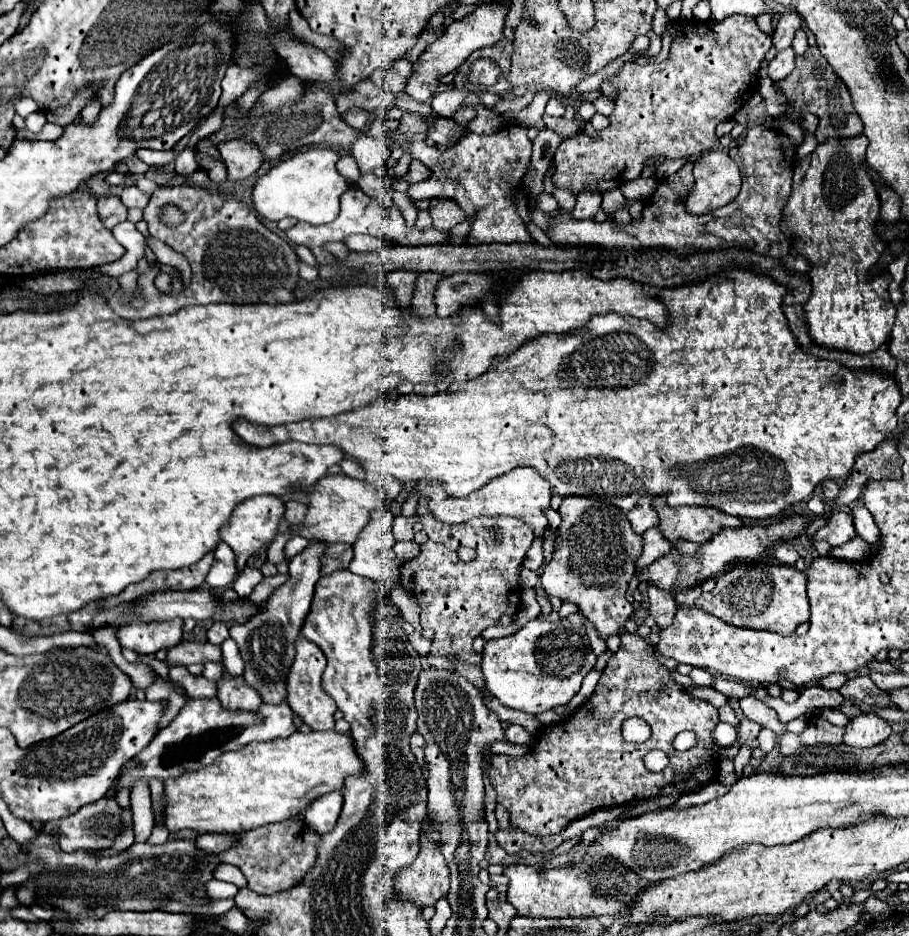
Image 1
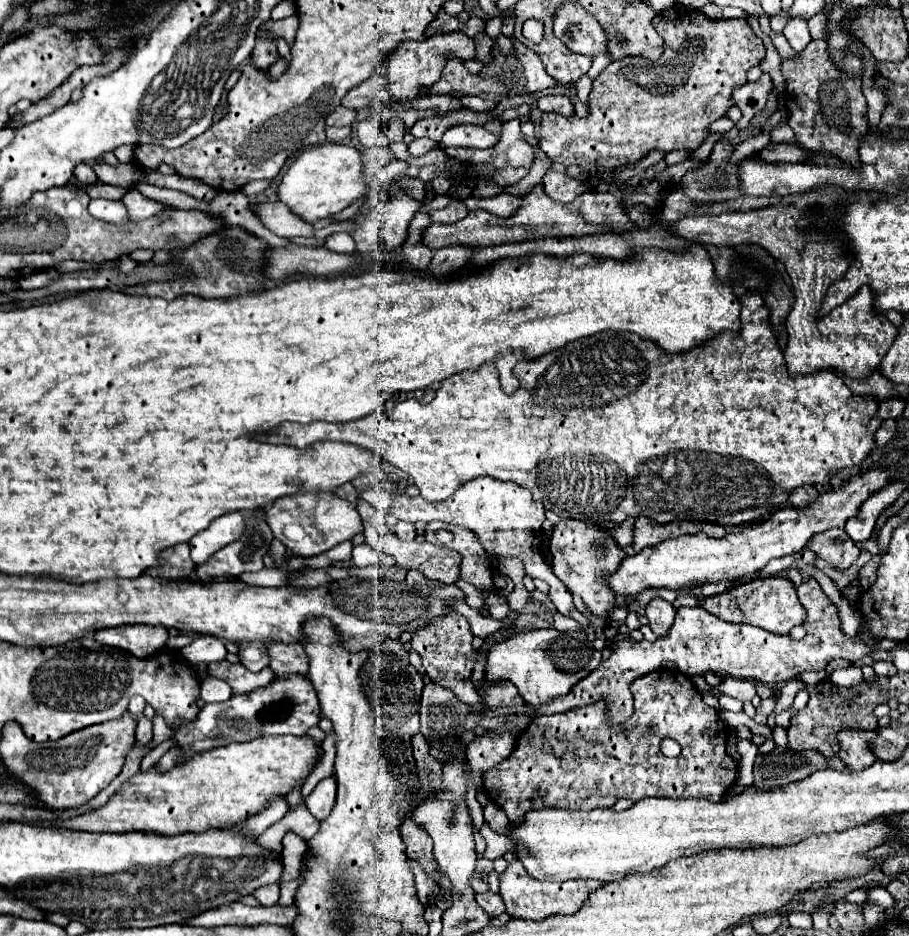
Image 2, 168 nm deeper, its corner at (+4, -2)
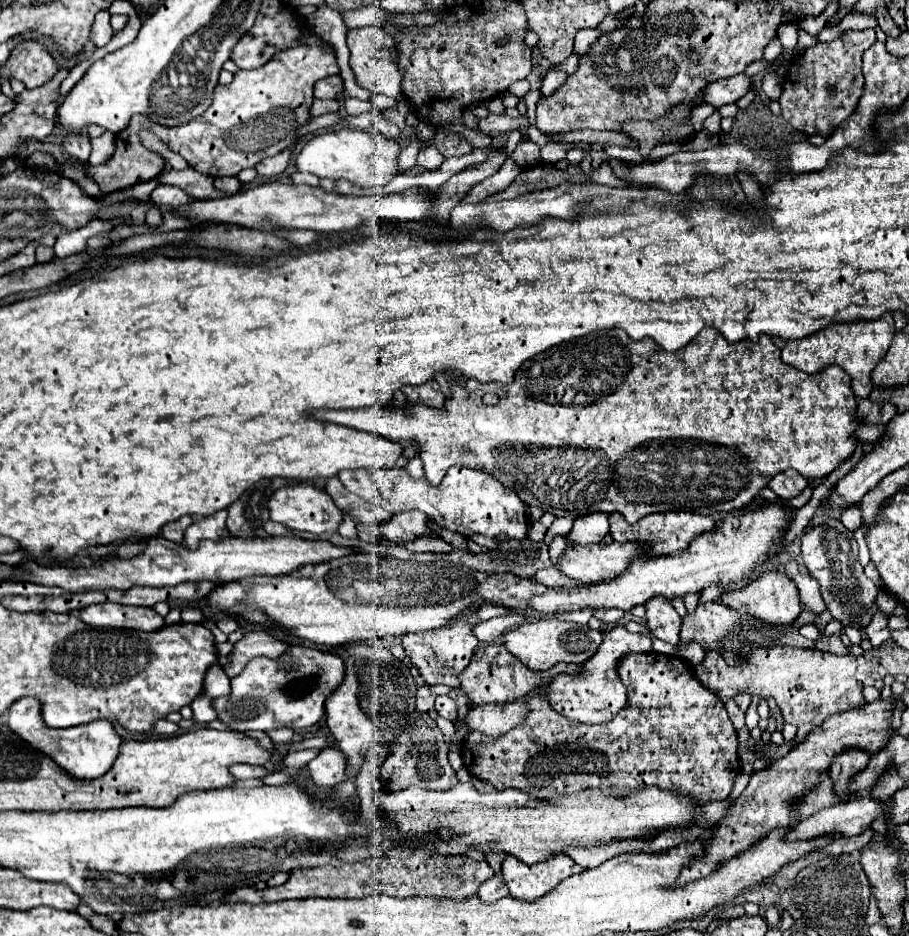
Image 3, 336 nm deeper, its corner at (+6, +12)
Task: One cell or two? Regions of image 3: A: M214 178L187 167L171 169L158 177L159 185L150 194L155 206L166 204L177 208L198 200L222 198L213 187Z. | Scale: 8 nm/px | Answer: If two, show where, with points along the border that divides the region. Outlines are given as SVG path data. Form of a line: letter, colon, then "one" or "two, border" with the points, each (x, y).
A: two, border (159, 184), (165, 183), (178, 186), (198, 199)

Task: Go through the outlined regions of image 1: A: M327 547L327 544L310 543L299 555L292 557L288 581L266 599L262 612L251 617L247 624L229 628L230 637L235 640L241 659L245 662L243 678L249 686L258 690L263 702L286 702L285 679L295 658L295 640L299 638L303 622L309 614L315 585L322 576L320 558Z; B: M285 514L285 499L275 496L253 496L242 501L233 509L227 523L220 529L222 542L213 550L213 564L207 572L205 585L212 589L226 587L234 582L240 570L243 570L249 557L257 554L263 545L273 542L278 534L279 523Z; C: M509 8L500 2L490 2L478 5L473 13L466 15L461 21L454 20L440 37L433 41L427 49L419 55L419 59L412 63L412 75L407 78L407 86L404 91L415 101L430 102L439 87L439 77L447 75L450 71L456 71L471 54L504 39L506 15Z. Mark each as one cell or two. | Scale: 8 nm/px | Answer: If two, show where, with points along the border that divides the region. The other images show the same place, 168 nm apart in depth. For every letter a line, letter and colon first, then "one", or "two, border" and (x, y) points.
A: one
B: two, border (222, 542), (235, 555), (235, 564), (239, 570)
C: one

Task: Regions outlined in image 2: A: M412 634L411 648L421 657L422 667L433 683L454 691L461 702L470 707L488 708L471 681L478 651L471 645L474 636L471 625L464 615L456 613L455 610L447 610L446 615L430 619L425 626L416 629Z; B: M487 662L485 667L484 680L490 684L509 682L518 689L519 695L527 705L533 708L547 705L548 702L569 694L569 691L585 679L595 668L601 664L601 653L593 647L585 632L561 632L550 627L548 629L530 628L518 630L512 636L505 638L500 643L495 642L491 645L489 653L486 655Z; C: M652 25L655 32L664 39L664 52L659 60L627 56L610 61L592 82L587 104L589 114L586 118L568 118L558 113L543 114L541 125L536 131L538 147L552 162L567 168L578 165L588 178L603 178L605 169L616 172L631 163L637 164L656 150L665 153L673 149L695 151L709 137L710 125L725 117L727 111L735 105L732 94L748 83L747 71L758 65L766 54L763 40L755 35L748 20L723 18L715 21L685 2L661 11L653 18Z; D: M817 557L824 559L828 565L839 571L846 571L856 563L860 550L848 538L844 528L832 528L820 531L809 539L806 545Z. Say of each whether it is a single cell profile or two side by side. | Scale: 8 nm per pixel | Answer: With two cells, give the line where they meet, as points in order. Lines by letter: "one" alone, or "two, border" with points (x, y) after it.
A: one
B: one
C: one
D: one

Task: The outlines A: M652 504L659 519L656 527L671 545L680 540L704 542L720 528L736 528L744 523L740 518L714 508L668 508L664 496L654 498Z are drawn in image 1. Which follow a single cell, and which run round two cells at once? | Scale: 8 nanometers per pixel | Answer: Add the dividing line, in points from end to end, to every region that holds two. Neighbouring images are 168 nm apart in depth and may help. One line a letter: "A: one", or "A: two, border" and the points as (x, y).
A: one

